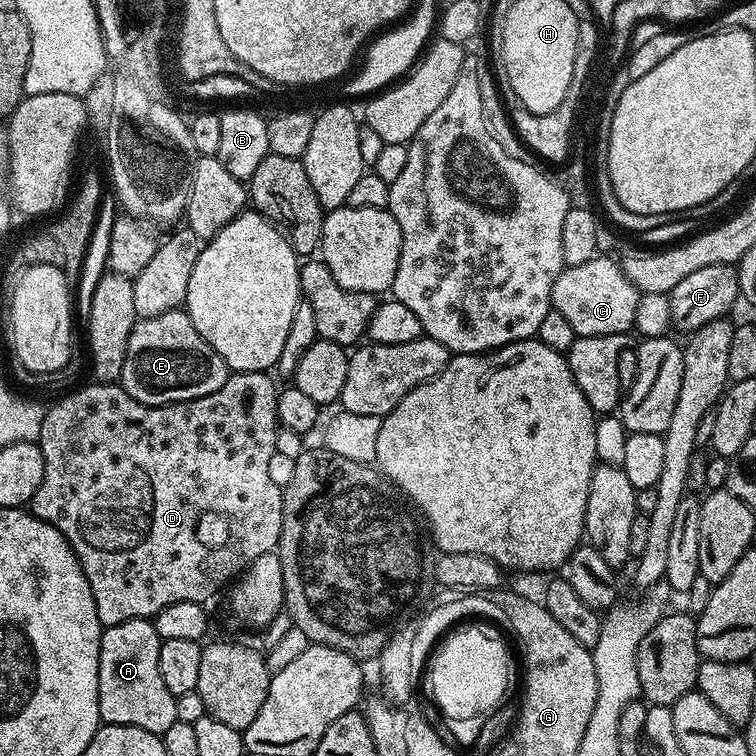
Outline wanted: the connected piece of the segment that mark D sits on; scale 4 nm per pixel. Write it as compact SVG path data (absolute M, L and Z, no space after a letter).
M232 372L228 380L219 388L214 390L214 394L206 394L202 398L194 398L186 402L178 402L177 404L143 404L134 398L130 398L130 394L126 394L126 390L121 388L119 383L101 384L99 382L91 382L85 388L76 386L67 394L61 395L57 404L48 404L44 417L42 418L42 430L40 431L39 446L42 450L42 462L44 469L42 470L42 486L38 486L38 490L34 494L34 498L30 502L30 511L42 522L53 524L56 529L66 538L66 542L70 542L70 546L74 550L74 554L78 558L78 562L82 566L82 570L86 574L86 578L92 587L94 594L94 610L98 610L98 622L104 628L118 626L130 619L144 619L155 617L160 611L165 610L168 606L176 602L194 602L203 605L206 600L210 599L216 591L227 589L229 585L235 581L236 577L250 566L250 562L254 562L254 558L262 558L262 554L267 552L275 552L276 545L280 543L280 535L282 534L282 502L284 501L284 493L281 485L272 481L272 460L277 459L276 455L276 429L278 421L276 418L276 394L278 384L271 380L268 372Z

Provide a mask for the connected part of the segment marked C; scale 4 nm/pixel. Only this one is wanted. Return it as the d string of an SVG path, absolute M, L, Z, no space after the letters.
M597 255L582 266L566 266L558 274L552 291L552 307L574 326L577 336L628 334L636 327L634 314L642 293L626 278L623 267L611 255Z

